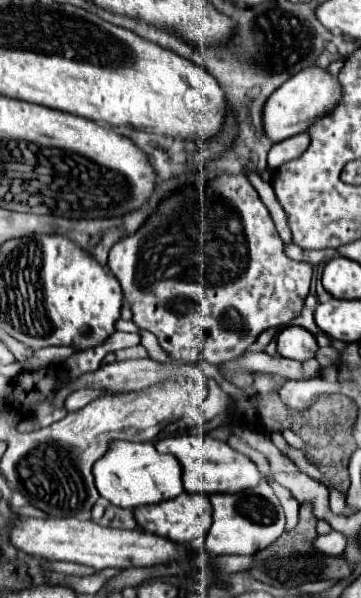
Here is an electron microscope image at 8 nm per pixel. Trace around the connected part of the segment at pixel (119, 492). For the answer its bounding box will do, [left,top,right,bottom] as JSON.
[93,442,183,508]

